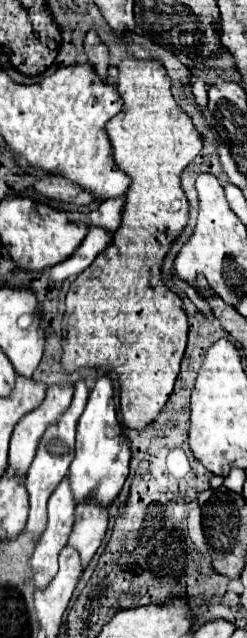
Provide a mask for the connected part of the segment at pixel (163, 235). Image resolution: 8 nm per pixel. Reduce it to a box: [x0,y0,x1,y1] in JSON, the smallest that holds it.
[62,58,202,430]

